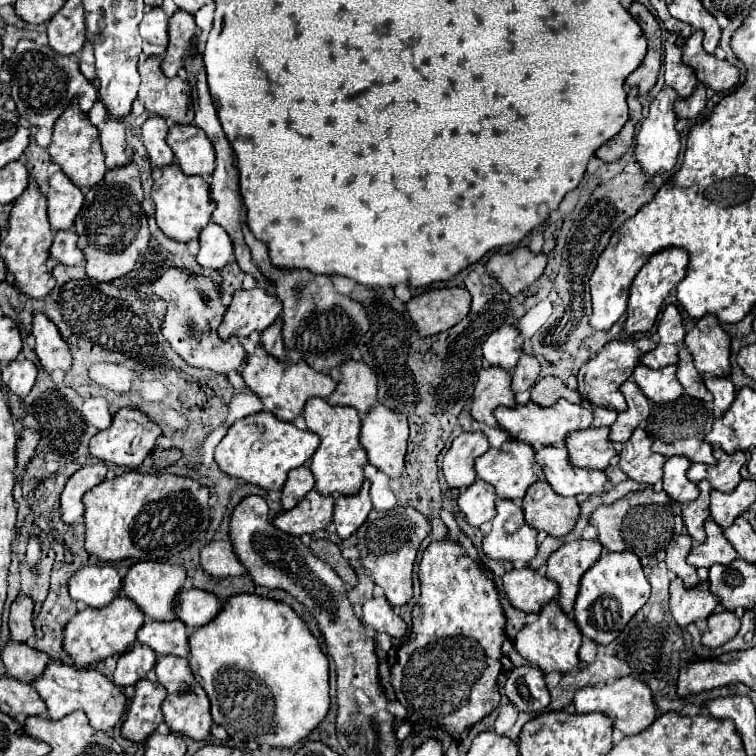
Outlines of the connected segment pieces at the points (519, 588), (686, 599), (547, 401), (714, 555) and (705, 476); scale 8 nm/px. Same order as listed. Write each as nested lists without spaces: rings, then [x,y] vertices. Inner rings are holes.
[[[532,568],[510,570],[502,580],[510,604],[522,612],[538,612],[558,594],[558,584]]]
[[[676,578],[670,584],[670,612],[680,628],[686,628],[700,618],[708,618],[718,604],[720,598],[710,592],[708,582],[700,582],[694,588],[684,588],[682,580]]]
[[[546,376],[532,386],[532,402],[538,402],[540,406],[552,406],[560,398],[574,404],[582,404],[582,396],[578,394],[578,390],[570,390],[556,376]]]
[[[708,518],[706,524],[706,542],[704,544],[694,544],[690,554],[688,554],[688,562],[694,568],[710,568],[712,564],[730,564],[732,560],[738,558],[736,550],[732,548],[732,544],[724,538],[722,528]]]
[[[714,450],[714,458],[716,464],[714,466],[702,466],[702,464],[692,464],[688,470],[688,478],[694,480],[696,484],[700,480],[708,480],[712,484],[714,490],[720,492],[732,492],[738,482],[742,480],[740,476],[740,468],[746,462],[744,452],[734,452],[734,454],[726,454],[724,450]]]

